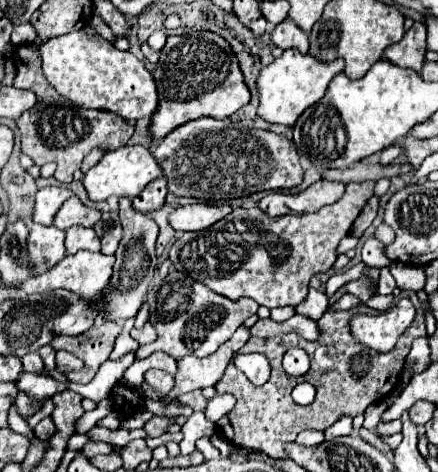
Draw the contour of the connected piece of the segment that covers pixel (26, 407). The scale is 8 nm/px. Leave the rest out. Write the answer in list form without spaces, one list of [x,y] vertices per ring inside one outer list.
[[[18,393],[18,397],[16,397],[16,407],[18,407],[18,411],[20,411],[20,415],[22,415],[24,419],[28,419],[36,409],[40,409],[38,403],[30,403],[30,399],[28,399],[26,393]]]

